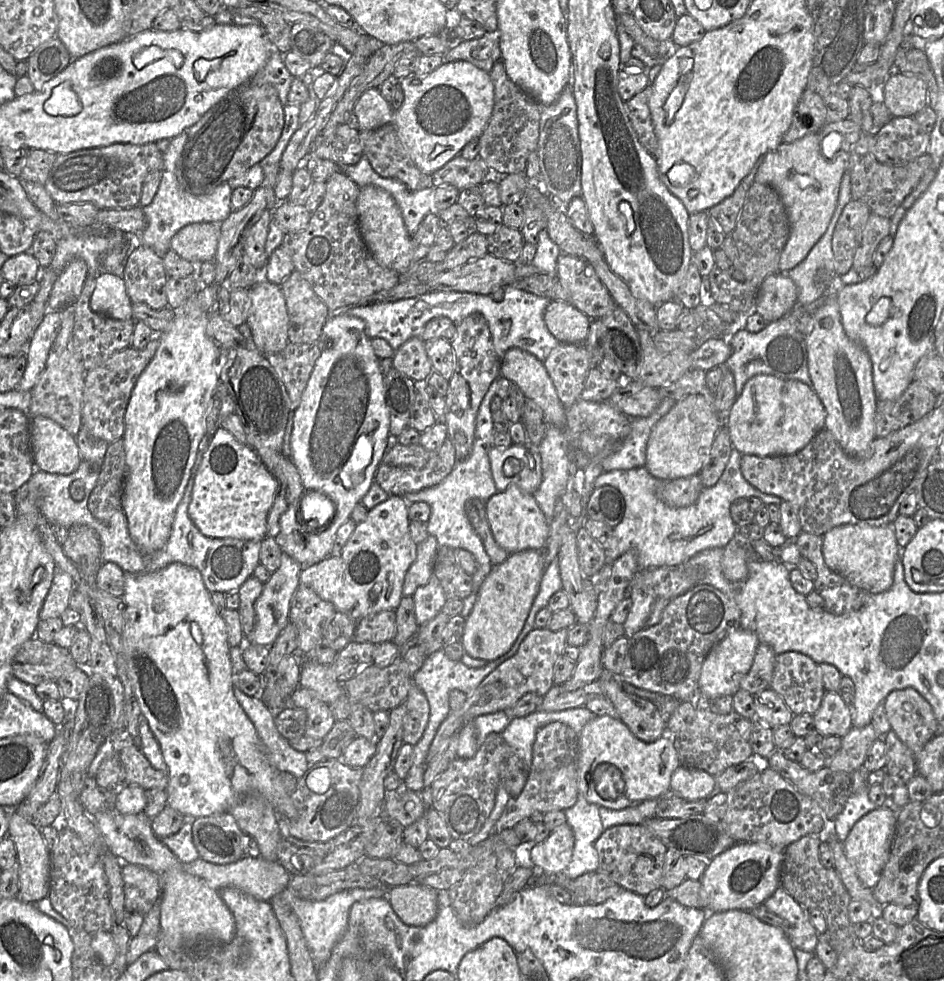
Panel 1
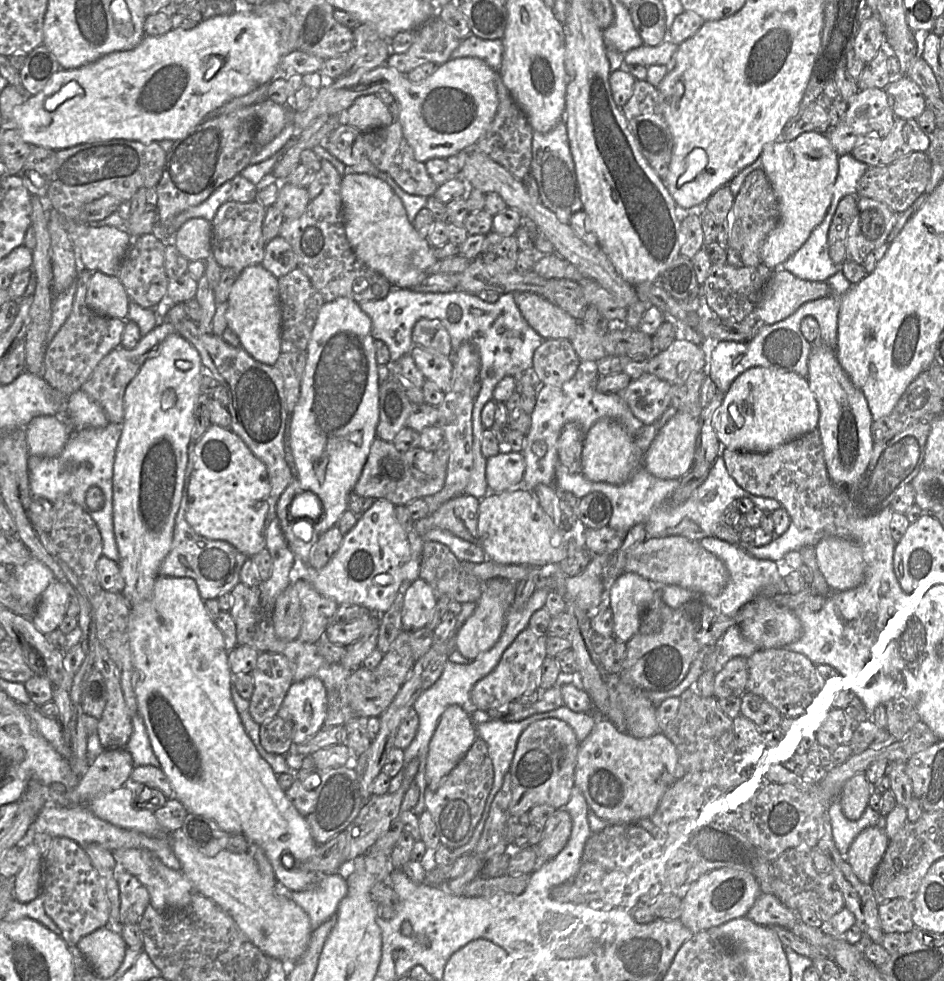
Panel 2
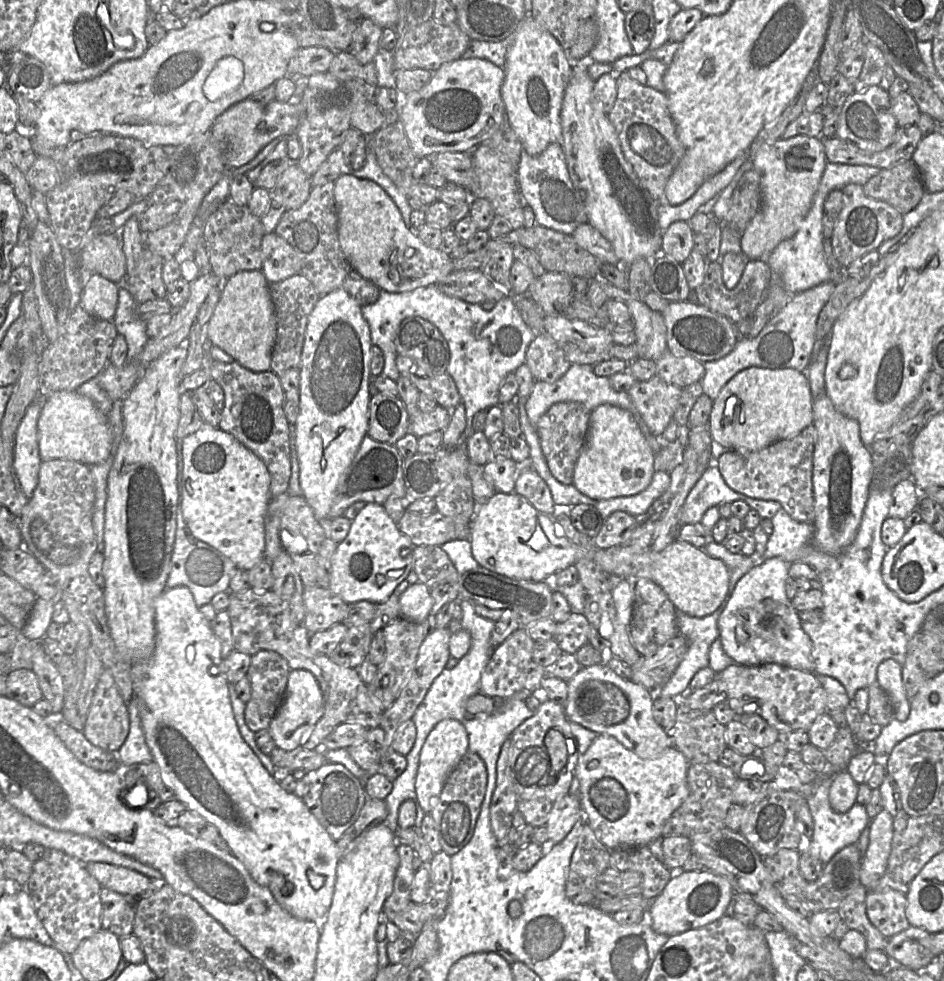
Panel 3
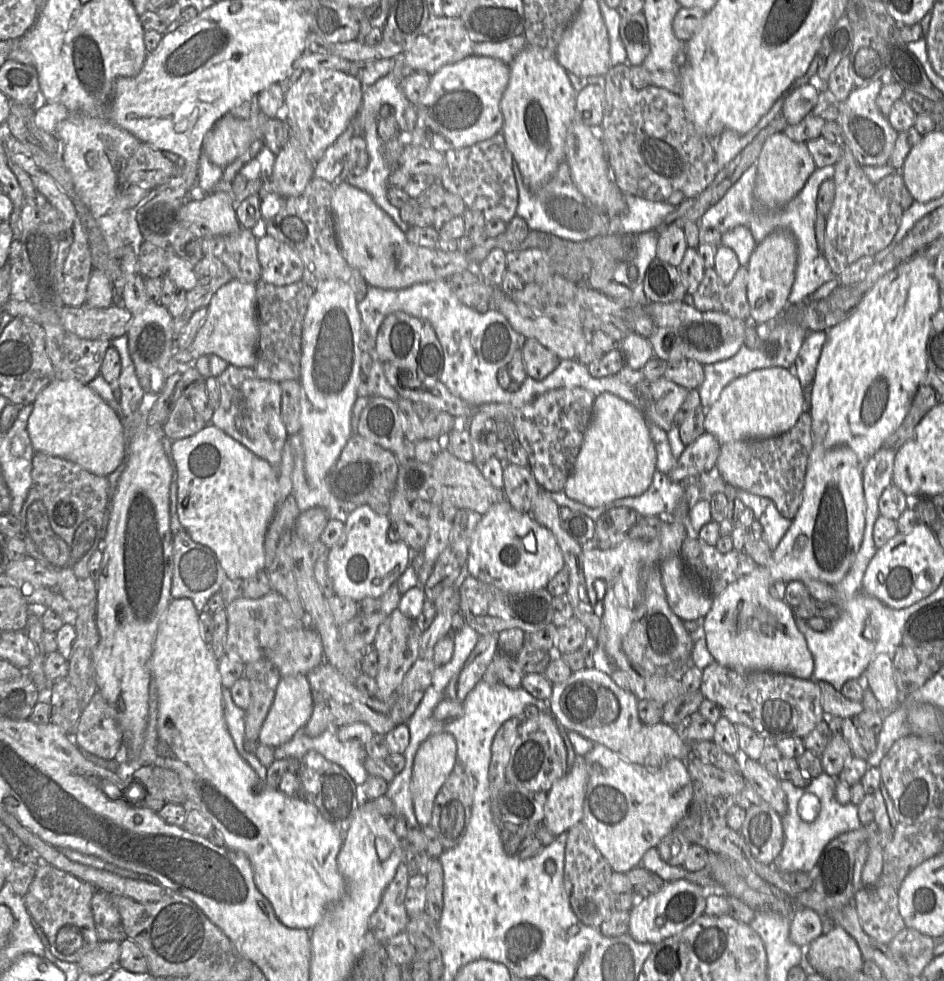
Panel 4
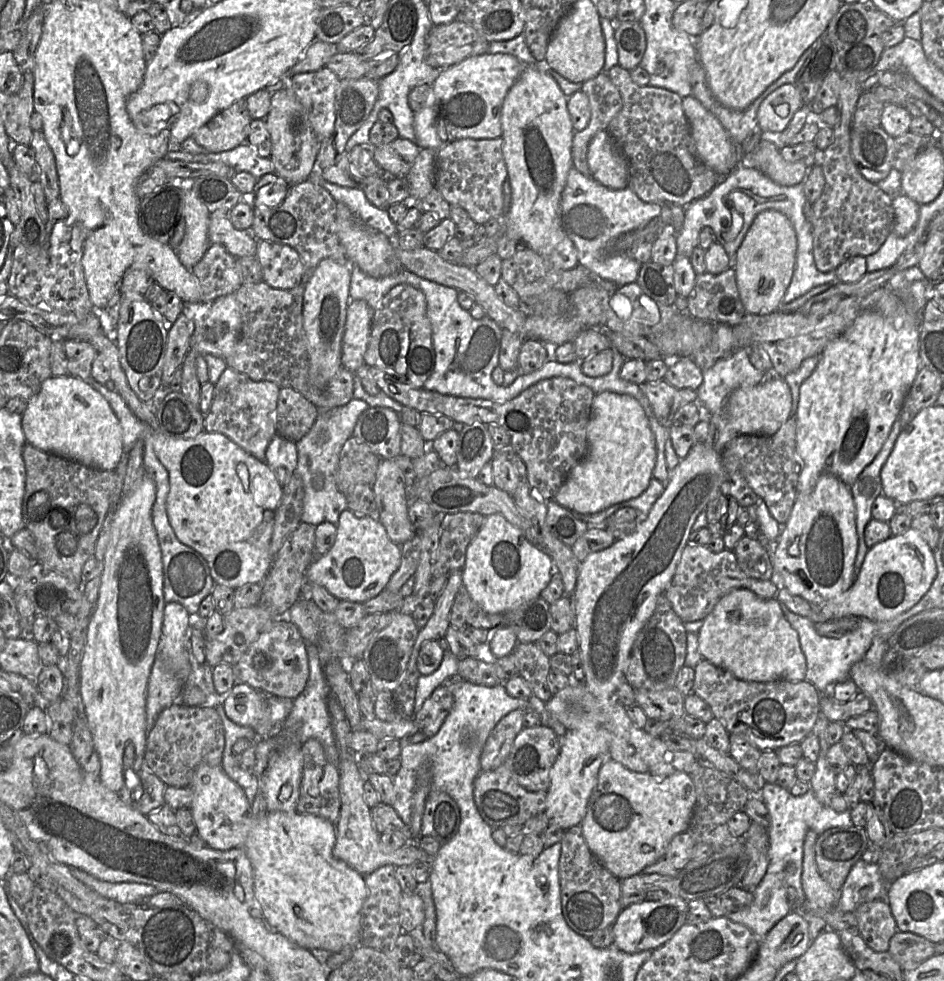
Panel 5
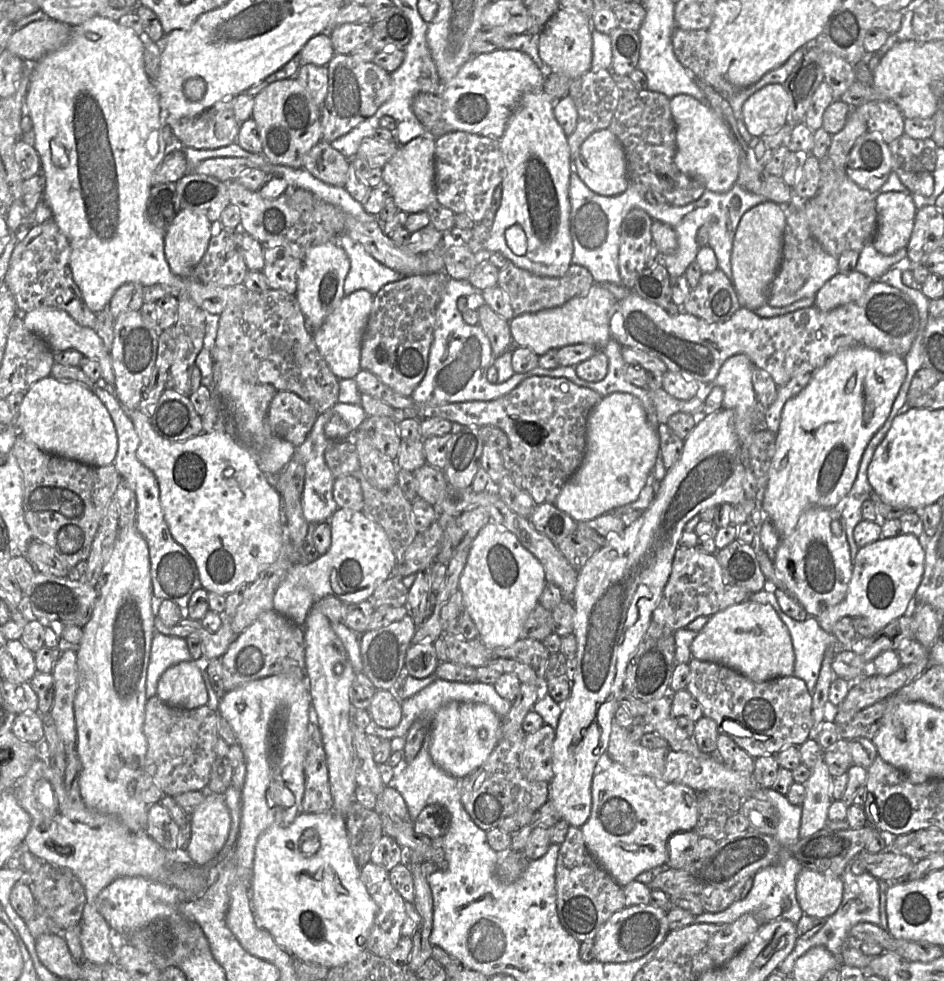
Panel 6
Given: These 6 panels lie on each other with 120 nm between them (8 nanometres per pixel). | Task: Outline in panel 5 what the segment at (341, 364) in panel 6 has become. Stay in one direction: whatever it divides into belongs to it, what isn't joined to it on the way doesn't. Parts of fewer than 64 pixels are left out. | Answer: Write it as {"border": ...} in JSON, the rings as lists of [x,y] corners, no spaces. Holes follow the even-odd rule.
{"border":[[[350,301],[347,309],[341,362],[343,368],[352,373],[356,373],[364,364],[373,315],[374,311],[366,301]]]}

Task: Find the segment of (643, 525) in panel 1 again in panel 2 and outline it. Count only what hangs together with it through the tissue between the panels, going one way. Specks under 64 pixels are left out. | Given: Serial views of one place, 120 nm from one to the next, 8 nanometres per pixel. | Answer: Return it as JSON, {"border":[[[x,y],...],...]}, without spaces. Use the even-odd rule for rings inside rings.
{"border":[[[720,455],[712,464],[707,479],[689,498],[675,504],[673,493],[679,485],[680,479],[671,482],[655,481],[649,477],[649,472],[644,466],[639,468],[625,483],[614,485],[606,482],[593,482],[583,476],[582,473],[569,473],[561,463],[556,466],[555,481],[553,487],[557,492],[569,492],[578,499],[592,492],[605,494],[612,502],[613,514],[609,526],[622,538],[625,538],[629,530],[636,524],[645,526],[647,539],[663,538],[668,536],[682,536],[690,540],[700,541],[703,538],[713,536],[715,528],[723,521],[726,508],[741,498],[750,499],[754,505],[762,511],[775,511],[782,507],[776,499],[753,495],[743,490],[736,481],[728,474],[725,462]]]}

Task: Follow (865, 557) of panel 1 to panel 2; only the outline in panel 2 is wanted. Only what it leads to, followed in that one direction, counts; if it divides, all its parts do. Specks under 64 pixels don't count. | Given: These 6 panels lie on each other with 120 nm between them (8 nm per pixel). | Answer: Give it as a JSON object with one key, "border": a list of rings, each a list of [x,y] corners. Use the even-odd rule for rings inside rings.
{"border":[[[826,536],[815,545],[819,570],[833,591],[859,586],[865,577],[861,549],[847,539]]]}

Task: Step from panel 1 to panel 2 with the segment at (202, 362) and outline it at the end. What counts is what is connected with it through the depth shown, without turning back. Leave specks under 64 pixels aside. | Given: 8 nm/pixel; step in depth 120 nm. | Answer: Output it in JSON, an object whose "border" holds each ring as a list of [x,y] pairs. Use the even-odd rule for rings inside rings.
{"border":[[[178,333],[170,334],[160,345],[154,355],[149,358],[141,367],[138,374],[128,385],[124,395],[124,419],[121,424],[121,436],[116,449],[114,467],[113,467],[113,527],[115,540],[119,551],[119,568],[125,581],[124,594],[131,604],[143,601],[150,597],[154,584],[159,577],[160,566],[171,550],[174,535],[175,518],[180,507],[182,492],[184,488],[185,472],[188,465],[188,448],[191,442],[191,434],[194,427],[194,408],[200,397],[200,382],[204,369],[201,357],[197,349],[184,337]],[[177,361],[186,361],[190,363],[188,370],[178,369]]]}

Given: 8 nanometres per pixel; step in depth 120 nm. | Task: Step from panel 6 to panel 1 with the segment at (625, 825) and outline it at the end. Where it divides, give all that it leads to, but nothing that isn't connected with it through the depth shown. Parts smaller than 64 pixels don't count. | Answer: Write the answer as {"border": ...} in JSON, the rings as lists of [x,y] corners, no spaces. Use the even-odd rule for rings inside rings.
{"border":[[[597,716],[583,727],[578,738],[578,791],[589,803],[599,807],[622,810],[639,805],[646,800],[658,799],[669,790],[671,775],[680,766],[672,739],[667,738],[666,731],[656,741],[645,743],[636,738],[620,719]]]}

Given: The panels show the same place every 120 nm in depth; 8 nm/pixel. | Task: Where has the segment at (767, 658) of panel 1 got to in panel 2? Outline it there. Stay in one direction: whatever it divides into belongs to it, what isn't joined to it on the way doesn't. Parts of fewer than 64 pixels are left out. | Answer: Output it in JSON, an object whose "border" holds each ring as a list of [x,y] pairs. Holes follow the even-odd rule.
{"border":[[[729,659],[714,680],[714,696],[718,701],[727,697],[742,696],[747,692],[749,670],[747,659]]]}

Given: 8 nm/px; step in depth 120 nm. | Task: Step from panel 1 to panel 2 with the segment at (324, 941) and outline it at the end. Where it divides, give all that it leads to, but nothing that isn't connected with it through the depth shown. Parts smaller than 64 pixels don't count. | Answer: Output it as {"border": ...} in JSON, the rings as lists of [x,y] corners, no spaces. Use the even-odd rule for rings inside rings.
{"border":[[[334,874],[322,877],[311,889],[291,892],[291,899],[305,911],[315,930],[336,914],[346,894],[346,880]]]}

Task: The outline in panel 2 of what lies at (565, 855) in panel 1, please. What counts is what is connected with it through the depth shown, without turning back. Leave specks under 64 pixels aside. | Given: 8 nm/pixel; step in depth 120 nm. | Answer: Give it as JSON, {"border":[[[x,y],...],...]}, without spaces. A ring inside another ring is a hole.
{"border":[[[565,808],[556,809],[548,819],[542,841],[537,845],[540,862],[556,857],[566,846],[572,832],[572,819]]]}

